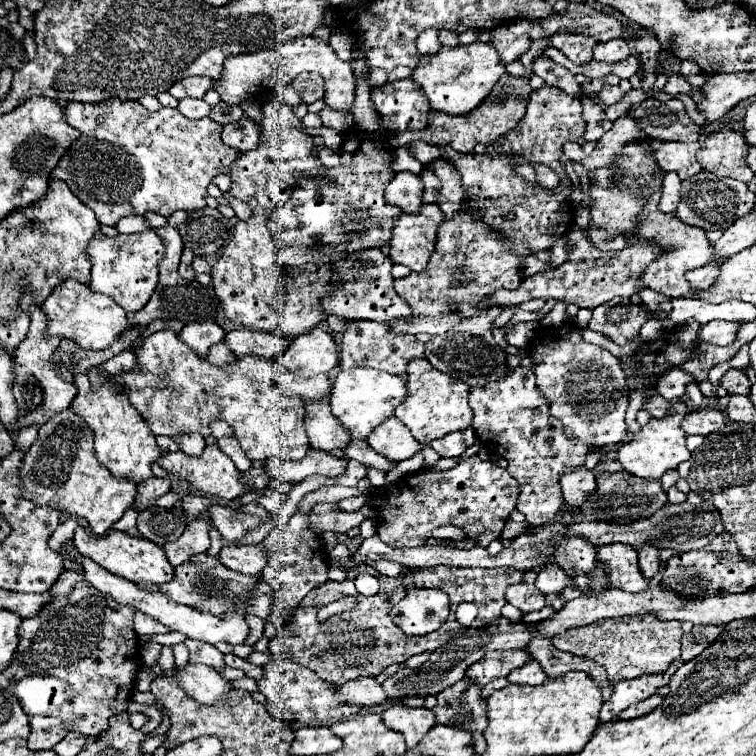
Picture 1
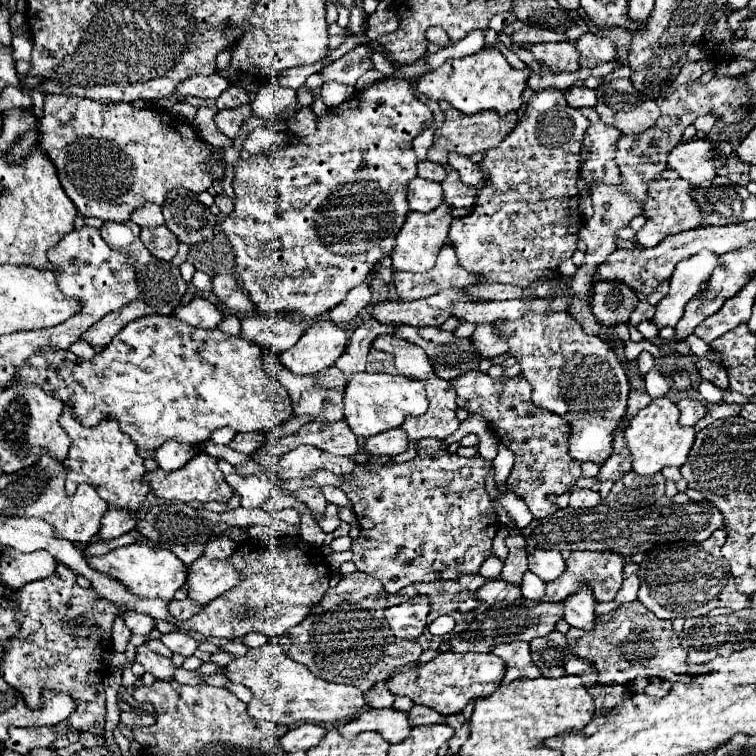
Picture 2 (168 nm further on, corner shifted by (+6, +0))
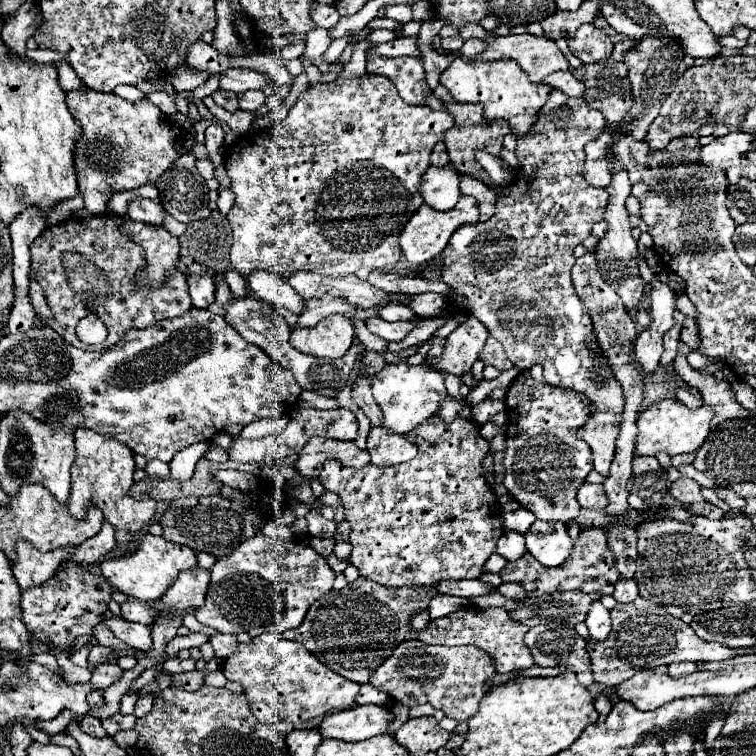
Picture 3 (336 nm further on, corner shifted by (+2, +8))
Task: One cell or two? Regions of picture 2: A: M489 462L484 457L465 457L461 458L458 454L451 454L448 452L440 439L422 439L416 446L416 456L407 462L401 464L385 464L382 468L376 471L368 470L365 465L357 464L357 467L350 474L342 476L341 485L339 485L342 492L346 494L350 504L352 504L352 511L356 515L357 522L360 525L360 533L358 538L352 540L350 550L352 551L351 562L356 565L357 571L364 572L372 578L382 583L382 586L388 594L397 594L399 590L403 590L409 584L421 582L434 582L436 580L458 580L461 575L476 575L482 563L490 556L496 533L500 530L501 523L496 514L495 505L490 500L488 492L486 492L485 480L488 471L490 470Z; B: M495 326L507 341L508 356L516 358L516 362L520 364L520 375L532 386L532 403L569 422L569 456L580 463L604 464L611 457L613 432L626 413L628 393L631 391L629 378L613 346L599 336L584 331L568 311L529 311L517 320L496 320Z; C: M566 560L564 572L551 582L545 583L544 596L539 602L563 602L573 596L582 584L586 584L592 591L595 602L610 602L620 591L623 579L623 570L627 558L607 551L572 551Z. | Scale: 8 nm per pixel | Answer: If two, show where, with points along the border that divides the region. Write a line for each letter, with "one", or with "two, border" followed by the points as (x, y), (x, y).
A: one
B: one
C: one

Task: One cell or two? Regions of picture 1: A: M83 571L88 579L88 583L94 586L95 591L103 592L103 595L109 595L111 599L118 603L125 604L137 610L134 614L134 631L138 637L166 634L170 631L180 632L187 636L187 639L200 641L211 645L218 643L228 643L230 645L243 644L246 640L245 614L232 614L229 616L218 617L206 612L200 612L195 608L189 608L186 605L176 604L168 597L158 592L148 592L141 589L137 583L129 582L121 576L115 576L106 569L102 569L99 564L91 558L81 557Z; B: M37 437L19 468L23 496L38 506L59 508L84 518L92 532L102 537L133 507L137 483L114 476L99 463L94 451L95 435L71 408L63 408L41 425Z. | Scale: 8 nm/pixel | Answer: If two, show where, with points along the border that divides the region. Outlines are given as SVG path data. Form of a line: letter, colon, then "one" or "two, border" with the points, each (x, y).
A: two, border (137, 611), (150, 615), (170, 630)
B: one

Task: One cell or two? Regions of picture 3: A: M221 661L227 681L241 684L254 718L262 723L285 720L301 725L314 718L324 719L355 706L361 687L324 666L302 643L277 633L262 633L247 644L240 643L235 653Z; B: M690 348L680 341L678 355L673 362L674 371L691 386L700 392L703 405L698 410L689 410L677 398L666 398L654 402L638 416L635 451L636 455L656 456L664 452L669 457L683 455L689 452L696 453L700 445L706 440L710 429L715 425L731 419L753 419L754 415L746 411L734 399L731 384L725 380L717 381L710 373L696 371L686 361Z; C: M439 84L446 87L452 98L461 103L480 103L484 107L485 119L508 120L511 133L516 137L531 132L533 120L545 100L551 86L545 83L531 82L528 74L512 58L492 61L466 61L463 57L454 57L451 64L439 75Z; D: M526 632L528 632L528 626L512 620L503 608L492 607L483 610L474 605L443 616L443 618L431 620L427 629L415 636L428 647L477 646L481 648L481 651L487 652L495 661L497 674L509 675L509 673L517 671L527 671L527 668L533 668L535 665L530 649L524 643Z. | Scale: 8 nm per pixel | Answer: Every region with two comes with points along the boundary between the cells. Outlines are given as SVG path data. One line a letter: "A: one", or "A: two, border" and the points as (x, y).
A: one
B: two, border (703, 405), (707, 405), (712, 410), (710, 421), (712, 427)
C: one
D: one

